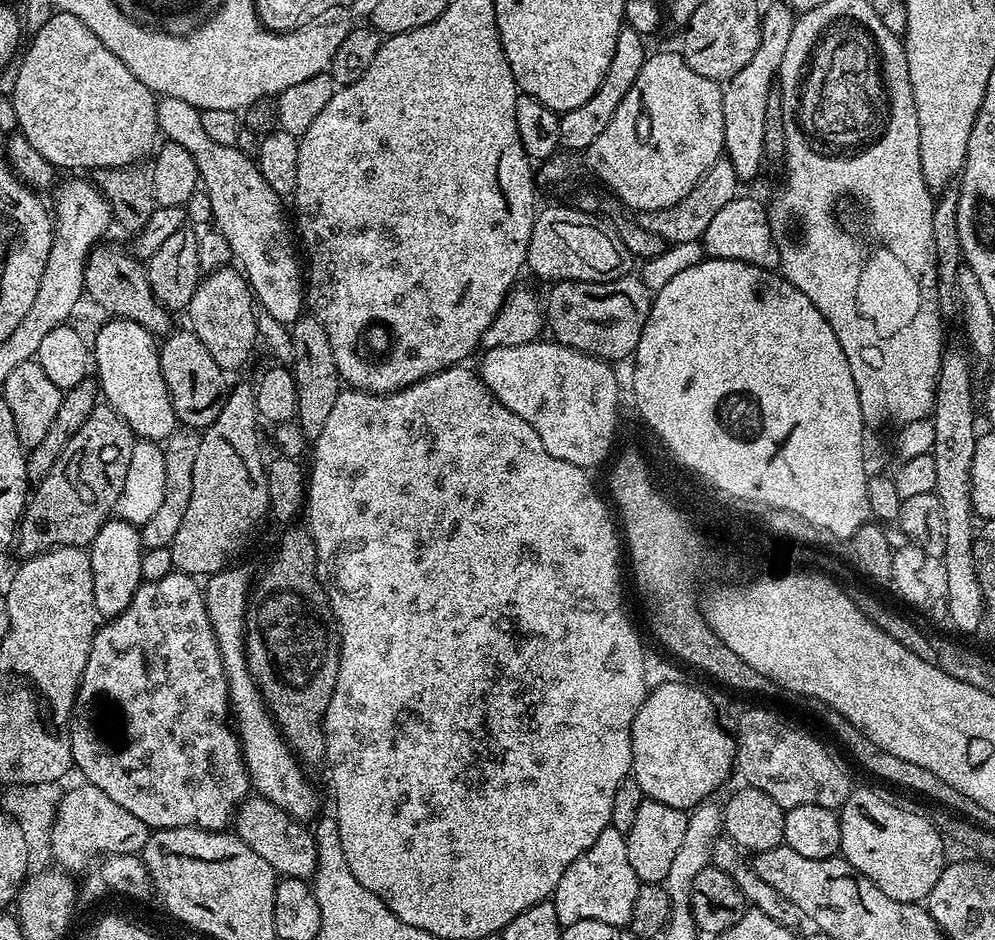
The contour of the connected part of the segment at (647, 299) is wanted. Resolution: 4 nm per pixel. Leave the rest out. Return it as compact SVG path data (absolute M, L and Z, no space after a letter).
M629 274L621 280L606 282L582 282L581 280L557 280L551 285L546 296L546 328L552 331L551 339L557 344L573 348L575 352L584 352L587 356L598 356L602 360L617 362L635 353L646 326L646 318L652 309L652 296L640 278Z

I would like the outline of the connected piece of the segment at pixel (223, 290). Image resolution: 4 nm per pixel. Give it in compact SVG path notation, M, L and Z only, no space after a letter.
M225 266L209 271L201 279L200 285L194 290L194 298L190 298L186 315L190 330L210 350L210 358L218 362L224 371L232 374L252 356L252 347L258 344L256 330L257 301L254 299L248 277L239 267Z

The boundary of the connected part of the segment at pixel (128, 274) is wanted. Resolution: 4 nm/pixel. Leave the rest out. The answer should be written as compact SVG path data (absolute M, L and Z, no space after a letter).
M101 242L92 249L84 267L85 293L109 317L118 320L133 320L157 338L163 338L173 331L173 313L158 302L154 290L150 290L148 269L131 251L115 248L109 242Z

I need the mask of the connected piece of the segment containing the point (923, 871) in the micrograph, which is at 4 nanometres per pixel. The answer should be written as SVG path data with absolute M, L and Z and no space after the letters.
M860 786L853 787L844 805L839 808L838 815L844 829L844 841L840 844L839 855L848 860L854 870L870 878L870 882L874 882L874 886L878 886L882 894L887 894L898 902L914 904L927 901L930 890L934 890L934 882L938 882L946 863L946 840L927 815L919 816L918 813L879 796L874 789Z

